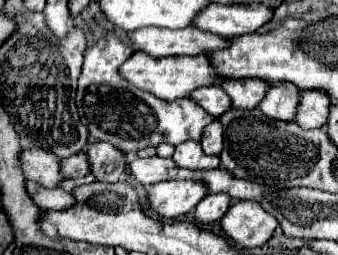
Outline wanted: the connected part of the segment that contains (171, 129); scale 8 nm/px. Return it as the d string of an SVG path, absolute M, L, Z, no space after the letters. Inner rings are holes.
M112 34L100 38L86 52L82 74L78 78L76 106L80 122L88 128L90 136L100 142L110 142L124 154L138 152L146 146L158 146L162 142L168 142L172 146L178 146L186 140L200 142L204 128L216 118L196 106L196 102L192 102L190 98L180 98L172 102L160 100L154 94L138 90L136 86L120 78L118 68L132 52L134 48L130 44L120 42Z

